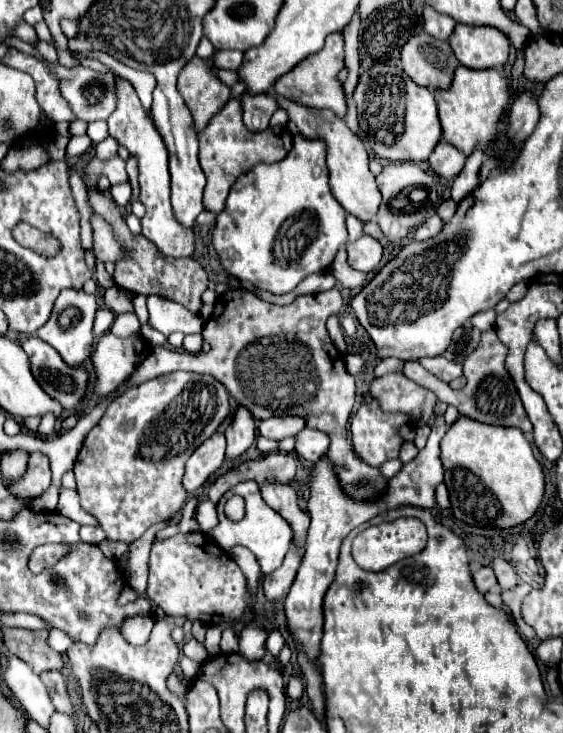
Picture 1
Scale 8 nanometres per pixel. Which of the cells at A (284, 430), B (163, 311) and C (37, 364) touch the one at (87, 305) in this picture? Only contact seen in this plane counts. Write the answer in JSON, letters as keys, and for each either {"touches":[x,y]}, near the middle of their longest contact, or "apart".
{"A":"apart","B":"apart","C":{"touches":[58,353]}}

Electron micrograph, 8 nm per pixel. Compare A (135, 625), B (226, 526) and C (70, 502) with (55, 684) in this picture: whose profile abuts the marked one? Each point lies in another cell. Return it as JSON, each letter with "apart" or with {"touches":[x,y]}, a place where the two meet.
{"A":"apart","B":"apart","C":"apart"}

